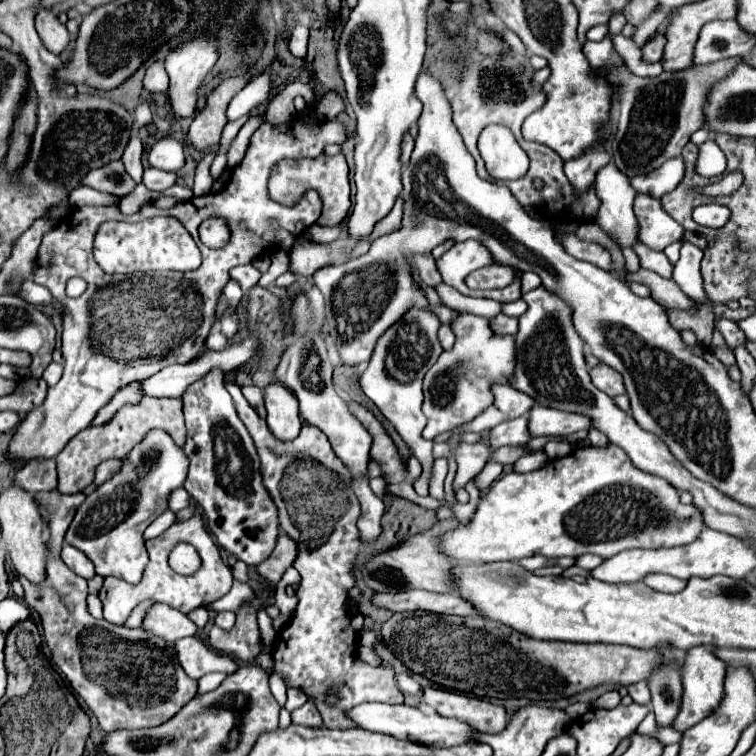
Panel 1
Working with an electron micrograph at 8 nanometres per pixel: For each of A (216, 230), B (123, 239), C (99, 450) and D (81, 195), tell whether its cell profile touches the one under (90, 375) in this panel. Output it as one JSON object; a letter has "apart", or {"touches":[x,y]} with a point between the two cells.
{"A":{"touches":[226,227]},"B":{"touches":[94,238]},"C":{"touches":[71,438]},"D":{"touches":[94,205]}}

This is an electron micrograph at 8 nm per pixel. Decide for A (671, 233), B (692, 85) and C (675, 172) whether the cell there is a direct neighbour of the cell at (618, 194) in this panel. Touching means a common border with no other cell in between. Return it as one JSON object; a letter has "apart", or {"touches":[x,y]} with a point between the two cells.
{"A":{"touches":[635,217]},"B":{"touches":[619,169]},"C":{"touches":[631,186]}}

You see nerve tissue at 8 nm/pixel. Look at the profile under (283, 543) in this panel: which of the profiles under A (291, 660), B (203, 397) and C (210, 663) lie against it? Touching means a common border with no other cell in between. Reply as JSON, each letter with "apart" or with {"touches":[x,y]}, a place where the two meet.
{"A":{"touches":[293,542]},"B":{"touches":[273,550]},"C":"apart"}

